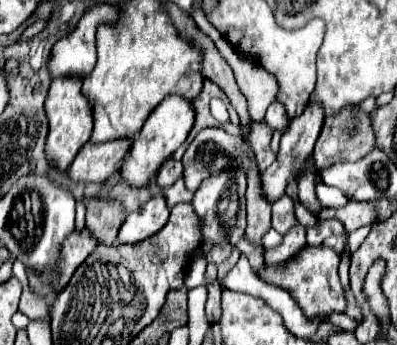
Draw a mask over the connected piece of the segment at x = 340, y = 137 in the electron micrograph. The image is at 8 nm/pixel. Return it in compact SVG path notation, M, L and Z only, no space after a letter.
M350 107L350 111L342 111L342 115L334 115L334 119L326 119L322 133L314 147L314 161L316 169L324 171L336 163L346 161L358 161L366 157L374 149L374 131L372 131L372 119L368 113L362 113L358 107Z

